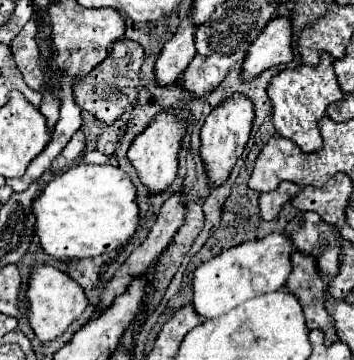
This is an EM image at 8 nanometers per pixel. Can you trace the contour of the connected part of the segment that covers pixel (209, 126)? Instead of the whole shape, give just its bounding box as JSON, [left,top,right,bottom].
[199,97,253,189]

